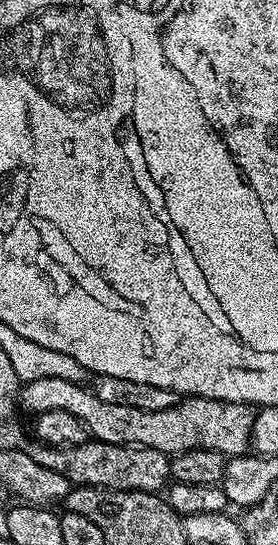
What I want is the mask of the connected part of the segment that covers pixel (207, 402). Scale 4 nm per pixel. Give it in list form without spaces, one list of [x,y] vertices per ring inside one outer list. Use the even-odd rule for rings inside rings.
[[[45,377],[27,381],[20,389],[20,405],[30,415],[46,411],[68,411],[76,415],[90,432],[91,438],[117,445],[143,445],[167,455],[191,453],[197,449],[220,451],[229,459],[241,457],[250,449],[250,436],[255,410],[239,401],[221,401],[187,396],[164,411],[140,411],[136,407],[123,407],[117,403],[104,403],[85,384]]]

